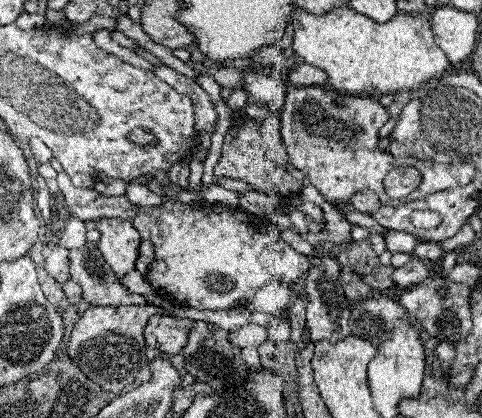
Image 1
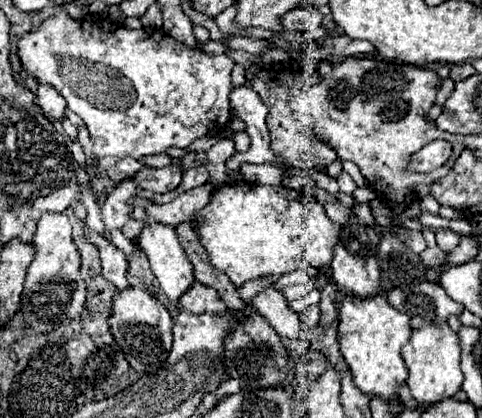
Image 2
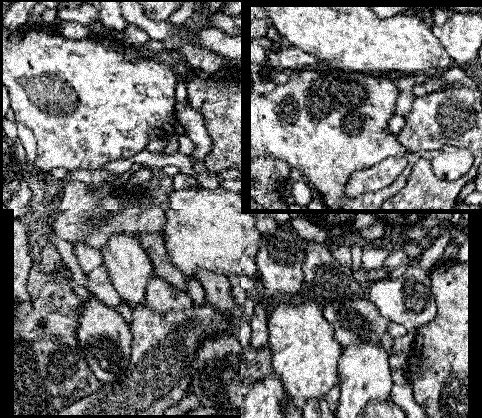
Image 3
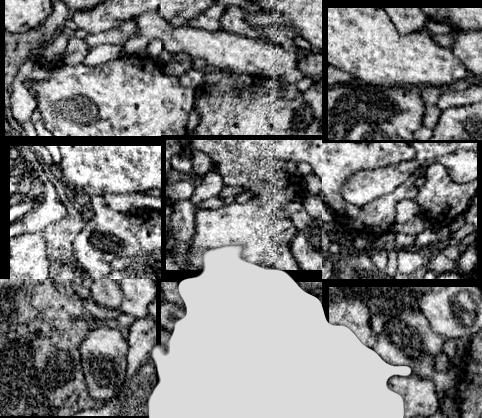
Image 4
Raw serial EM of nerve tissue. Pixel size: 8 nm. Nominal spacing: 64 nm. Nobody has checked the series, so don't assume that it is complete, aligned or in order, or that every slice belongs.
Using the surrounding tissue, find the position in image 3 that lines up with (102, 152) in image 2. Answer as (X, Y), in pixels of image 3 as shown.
(49, 163)

